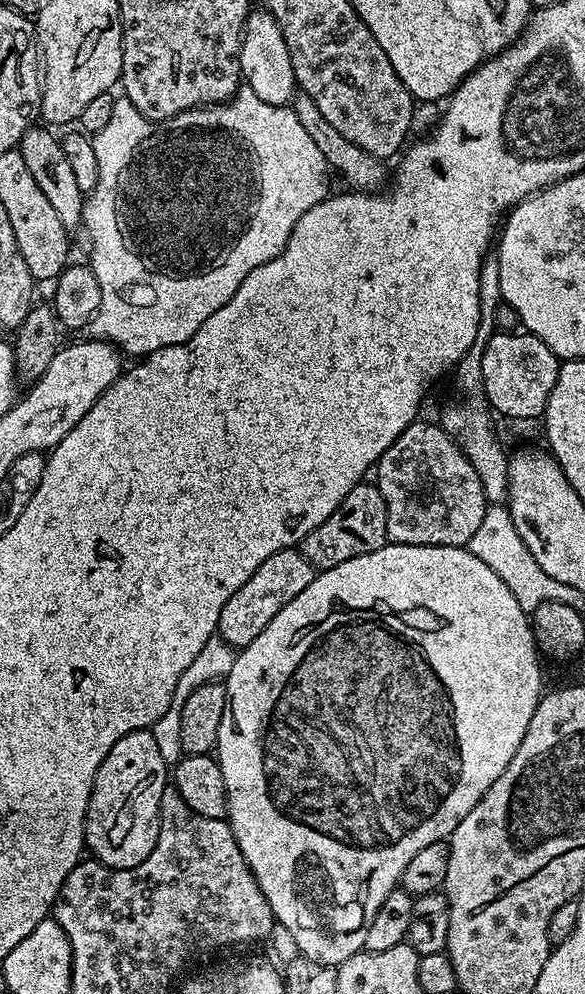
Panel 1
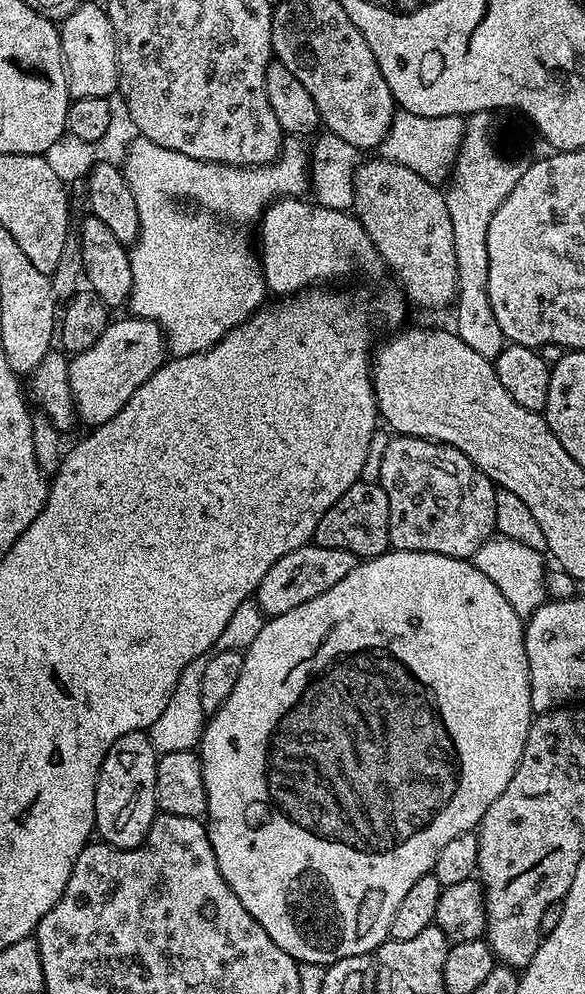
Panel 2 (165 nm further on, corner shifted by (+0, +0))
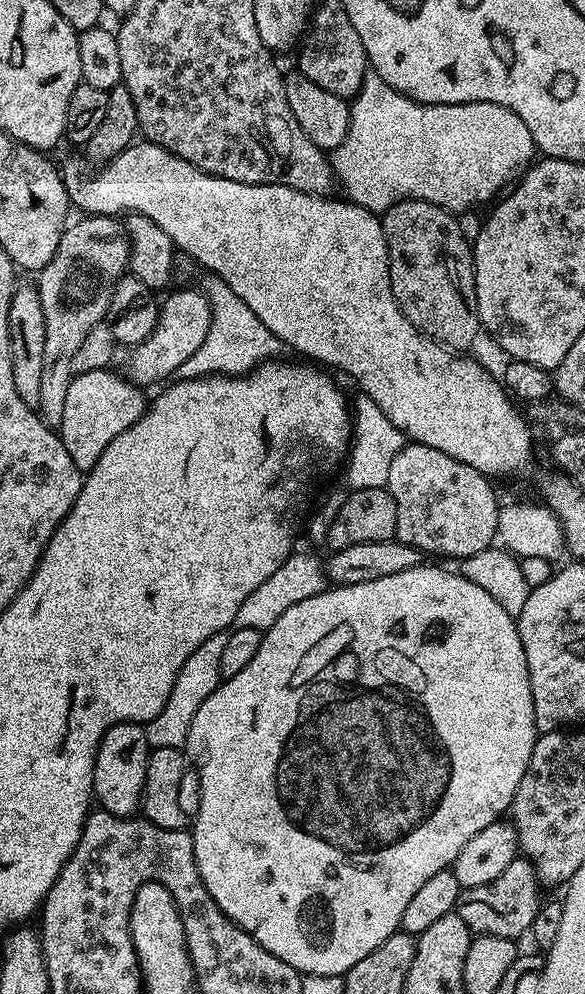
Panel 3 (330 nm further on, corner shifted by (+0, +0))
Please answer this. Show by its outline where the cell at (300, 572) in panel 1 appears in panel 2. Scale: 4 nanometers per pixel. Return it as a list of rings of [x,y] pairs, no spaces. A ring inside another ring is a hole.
[[[314,542],[303,544],[298,550],[290,550],[290,554],[278,558],[278,562],[266,570],[266,578],[262,578],[254,593],[256,605],[268,618],[286,614],[286,610],[294,610],[294,606],[302,606],[302,602],[310,602],[310,598],[326,594],[330,586],[338,586],[338,582],[342,582],[357,563],[358,557],[350,550],[334,550]]]

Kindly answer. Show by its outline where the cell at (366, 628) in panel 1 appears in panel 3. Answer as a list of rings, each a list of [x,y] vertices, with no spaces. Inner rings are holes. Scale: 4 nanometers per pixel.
[[[421,562],[410,570],[401,570],[398,574],[386,574],[382,578],[374,578],[370,582],[358,582],[357,584],[341,584],[329,587],[323,592],[319,592],[314,598],[305,598],[303,602],[298,602],[298,606],[290,606],[274,626],[270,626],[260,638],[258,654],[250,658],[246,670],[238,670],[238,674],[221,679],[220,685],[202,702],[198,709],[198,714],[194,714],[194,722],[190,722],[190,734],[186,745],[187,755],[190,757],[190,764],[196,767],[196,776],[200,779],[200,809],[194,812],[194,823],[191,825],[192,845],[194,846],[194,858],[198,866],[198,874],[210,890],[210,898],[218,902],[222,914],[230,918],[242,930],[246,930],[274,958],[282,958],[286,966],[294,966],[294,970],[303,975],[318,974],[319,976],[343,976],[349,972],[355,964],[362,962],[366,954],[378,950],[386,938],[390,938],[400,928],[402,913],[410,903],[410,898],[418,891],[429,878],[434,878],[434,874],[451,869],[455,864],[462,846],[478,834],[478,830],[486,830],[495,820],[501,819],[511,809],[512,799],[522,782],[522,774],[526,774],[526,766],[530,762],[530,754],[536,745],[536,719],[534,718],[534,702],[532,701],[532,691],[530,690],[530,674],[526,666],[526,650],[522,650],[522,638],[516,629],[516,620],[486,590],[481,590],[479,586],[474,586],[466,577],[461,576],[459,571],[447,572],[444,568],[435,568],[432,562]],[[312,824],[316,828],[324,828],[324,856],[312,856],[312,848],[320,848],[320,832],[316,832],[316,840],[312,840]],[[308,860],[312,860],[312,868],[320,868],[316,860],[324,860],[324,876],[332,880],[332,876],[340,876],[340,888],[344,892],[332,892],[336,884],[308,884]]]

